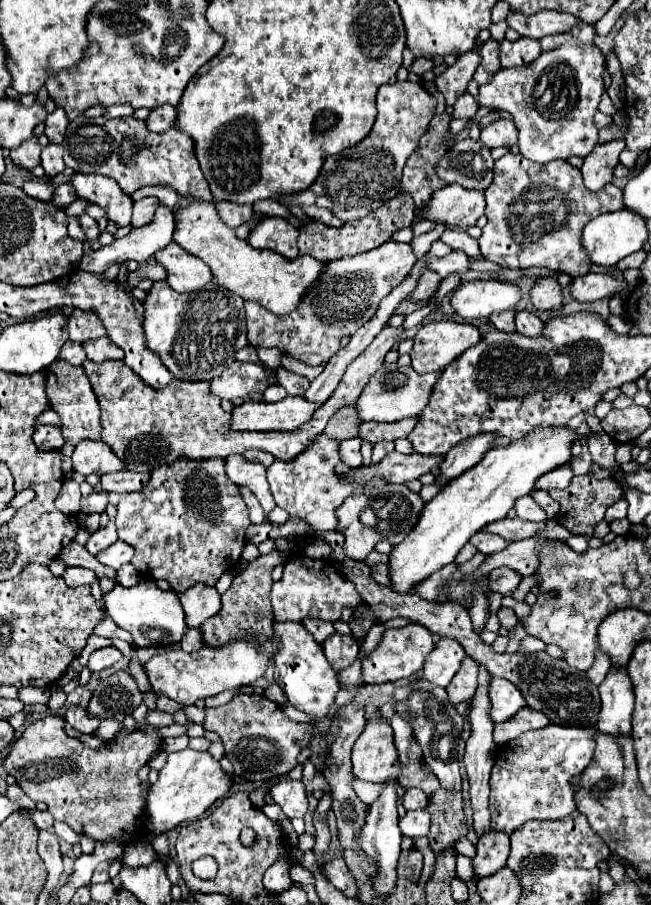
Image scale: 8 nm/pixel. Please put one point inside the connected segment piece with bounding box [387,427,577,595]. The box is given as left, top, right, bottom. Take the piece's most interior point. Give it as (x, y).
(483, 494)

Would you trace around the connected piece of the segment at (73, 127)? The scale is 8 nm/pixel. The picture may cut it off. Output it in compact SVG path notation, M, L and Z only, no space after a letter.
M81 115L69 123L63 147L67 167L71 167L75 173L107 175L115 179L127 195L145 185L169 185L179 195L211 201L211 191L195 159L193 143L179 129L151 133L147 131L145 121L137 121L135 117L87 119Z

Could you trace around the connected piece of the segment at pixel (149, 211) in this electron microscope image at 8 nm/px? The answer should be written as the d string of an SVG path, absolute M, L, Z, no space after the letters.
M145 197L141 201L135 201L133 203L133 219L131 219L131 225L133 227L143 227L143 225L151 223L153 213L155 213L155 207L159 207L159 199L155 199L155 197Z

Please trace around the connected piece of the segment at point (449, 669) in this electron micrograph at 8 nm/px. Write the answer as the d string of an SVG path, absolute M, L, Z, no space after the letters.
M439 639L435 649L425 659L423 677L439 687L447 687L453 675L459 671L463 657L465 651L455 639Z

